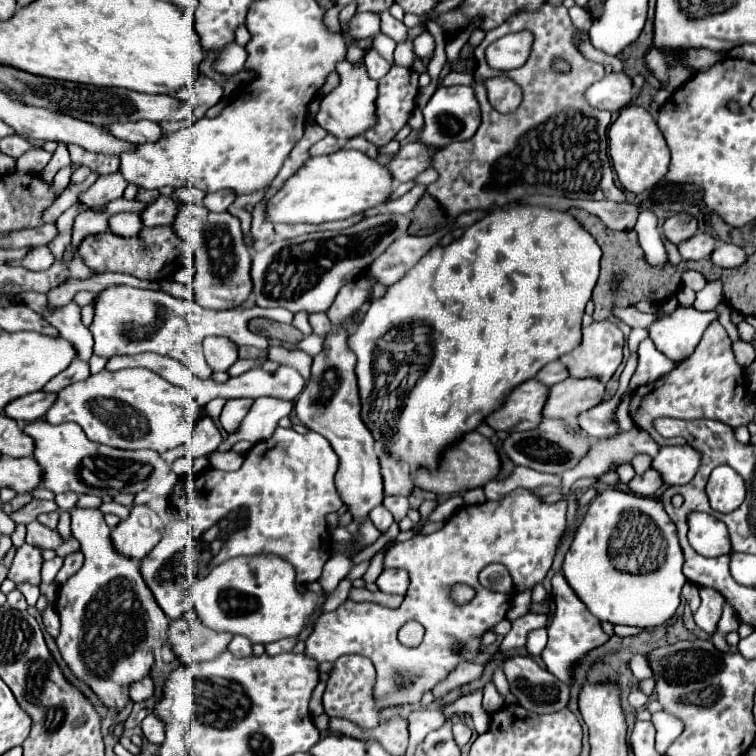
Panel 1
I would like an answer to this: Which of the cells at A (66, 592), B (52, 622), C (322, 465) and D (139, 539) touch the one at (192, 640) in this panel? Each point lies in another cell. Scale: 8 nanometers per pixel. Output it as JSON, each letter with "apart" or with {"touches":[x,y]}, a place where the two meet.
{"A":{"touches":[165,631]},"B":"apart","C":{"touches":[178,617]},"D":"apart"}

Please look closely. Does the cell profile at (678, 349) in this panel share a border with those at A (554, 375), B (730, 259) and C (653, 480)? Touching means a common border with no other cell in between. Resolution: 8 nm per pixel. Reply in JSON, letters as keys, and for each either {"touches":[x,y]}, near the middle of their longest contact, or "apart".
{"A":"apart","B":"apart","C":"apart"}

